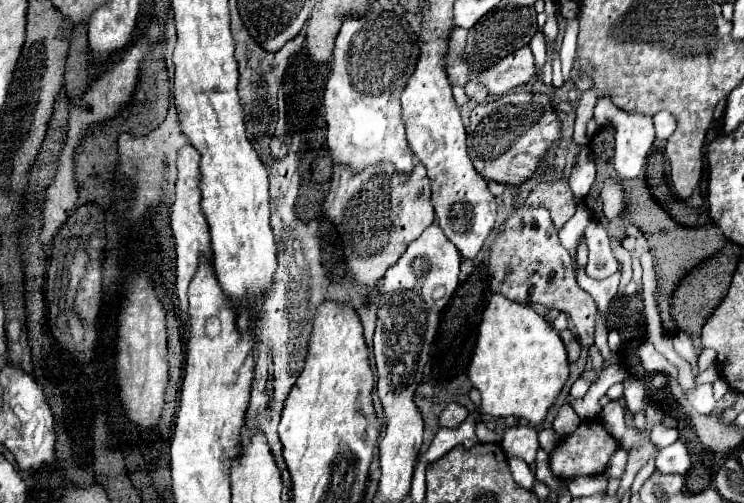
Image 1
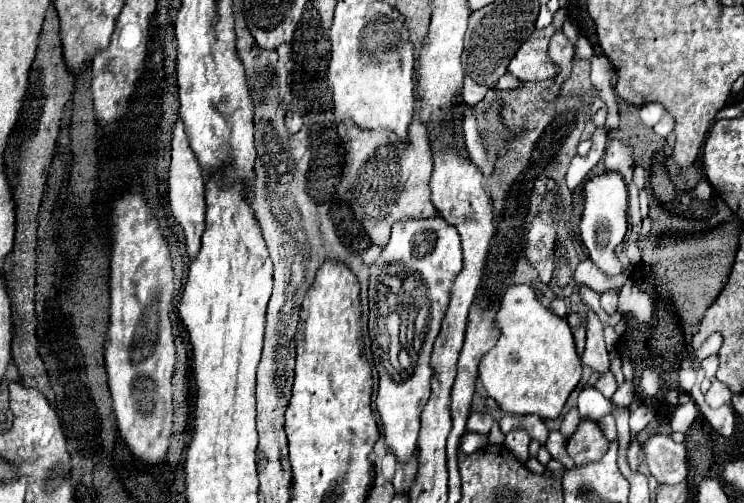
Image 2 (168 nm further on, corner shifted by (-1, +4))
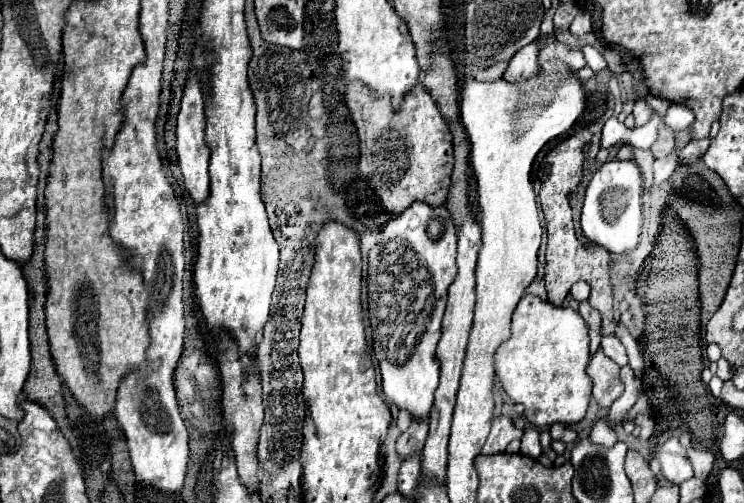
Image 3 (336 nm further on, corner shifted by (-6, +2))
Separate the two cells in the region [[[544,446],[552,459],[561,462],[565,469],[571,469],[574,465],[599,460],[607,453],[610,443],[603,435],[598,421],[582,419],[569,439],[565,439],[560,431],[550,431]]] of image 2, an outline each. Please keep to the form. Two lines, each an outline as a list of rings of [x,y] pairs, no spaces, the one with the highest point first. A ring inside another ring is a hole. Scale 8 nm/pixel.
[[[582,419],[576,432],[566,439],[566,449],[574,465],[596,462],[609,449],[610,443],[603,435],[598,421]]]
[[[550,431],[549,437],[544,444],[546,450],[551,454],[552,459],[561,462],[565,469],[571,469],[574,467],[574,462],[567,452],[565,447],[566,439],[562,436],[560,431]]]

